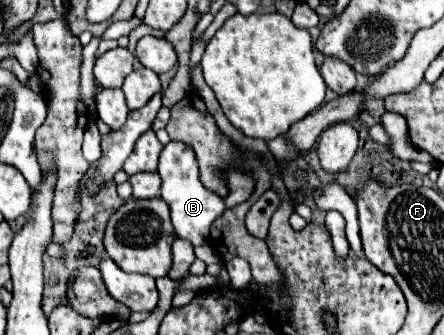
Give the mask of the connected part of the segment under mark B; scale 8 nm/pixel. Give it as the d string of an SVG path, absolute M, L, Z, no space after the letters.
M168 142L160 154L158 174L162 176L162 200L170 206L172 224L178 238L190 240L194 246L200 246L208 240L210 224L218 218L224 208L228 206L226 198L216 196L214 192L206 190L198 178L198 162L194 150L182 142Z

